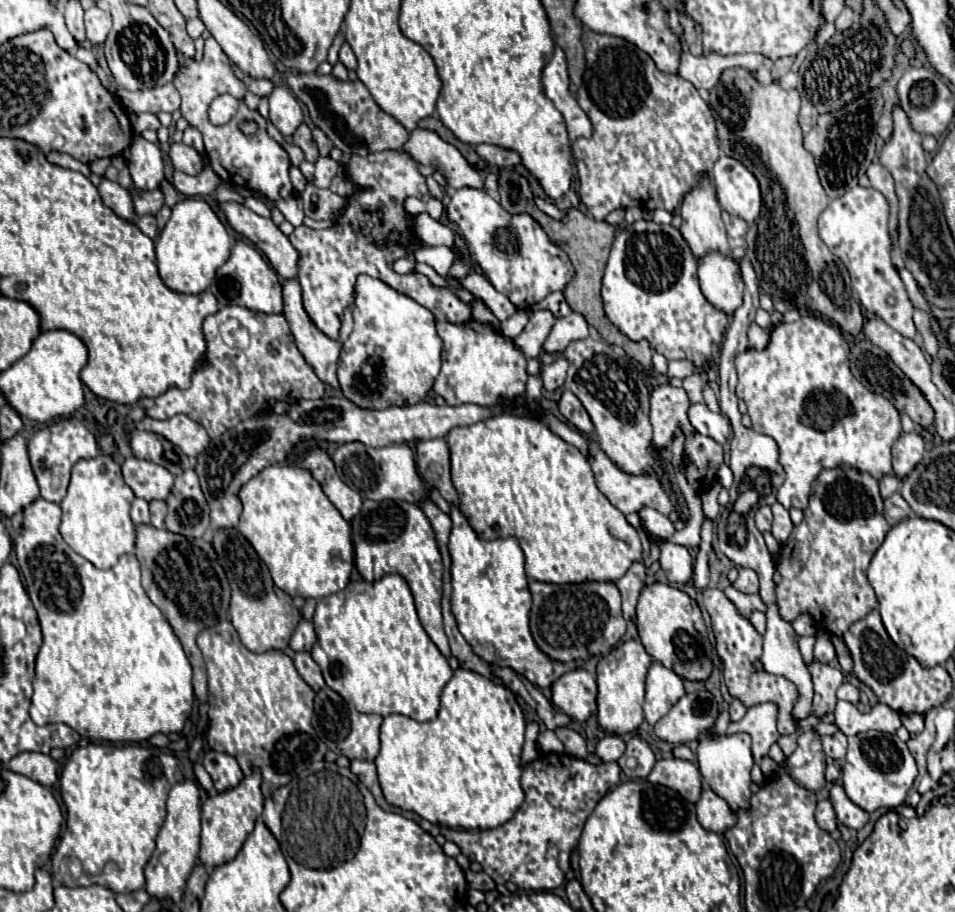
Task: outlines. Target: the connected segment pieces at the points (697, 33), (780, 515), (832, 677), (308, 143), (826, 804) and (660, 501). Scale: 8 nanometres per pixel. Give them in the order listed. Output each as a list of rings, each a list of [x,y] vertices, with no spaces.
[[[682,12],[680,16],[680,24],[684,28],[684,38],[686,38],[686,44],[688,44],[688,50],[692,56],[702,56],[704,54],[704,48],[702,48],[702,30],[700,30],[700,24],[694,22],[690,16],[686,16],[686,12]]]
[[[782,504],[772,506],[774,520],[772,520],[772,536],[778,540],[778,544],[784,544],[792,532],[792,520],[788,516],[788,510]]]
[[[812,660],[808,664],[814,684],[814,698],[812,698],[812,716],[826,716],[836,708],[836,690],[844,682],[844,674],[840,670],[830,668],[828,664]]]
[[[302,124],[302,126],[296,130],[296,134],[292,134],[292,138],[294,138],[294,144],[304,152],[306,160],[314,164],[316,158],[318,158],[318,148],[316,148],[316,144],[314,144],[314,140],[312,140],[310,128],[308,128],[306,124]]]
[[[820,800],[818,802],[818,806],[816,806],[816,822],[826,832],[836,830],[836,814],[834,814],[834,808],[832,808],[830,800]]]
[[[592,446],[592,458],[588,458],[590,466],[592,466],[592,472],[594,472],[594,478],[596,478],[596,484],[600,488],[600,492],[622,512],[622,514],[632,514],[632,512],[638,512],[640,508],[644,506],[650,506],[662,514],[668,514],[672,510],[672,500],[670,496],[662,490],[660,482],[656,482],[656,478],[652,476],[630,476],[630,474],[624,474],[602,450],[598,450],[598,446]]]

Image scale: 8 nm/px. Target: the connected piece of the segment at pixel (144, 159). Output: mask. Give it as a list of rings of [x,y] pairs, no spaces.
[[[142,136],[136,138],[130,146],[128,168],[134,186],[140,190],[154,190],[164,178],[164,164],[158,146],[144,140]]]

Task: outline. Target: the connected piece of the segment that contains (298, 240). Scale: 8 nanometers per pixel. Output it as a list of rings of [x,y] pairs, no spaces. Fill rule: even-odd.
[[[400,150],[376,152],[370,156],[352,156],[348,166],[348,176],[358,184],[354,196],[338,218],[336,226],[328,230],[310,230],[298,226],[288,238],[292,246],[300,252],[298,260],[298,282],[302,286],[302,300],[308,316],[320,332],[328,338],[338,340],[342,310],[354,300],[354,282],[358,274],[368,274],[380,278],[394,290],[410,296],[424,308],[428,308],[436,320],[446,320],[452,324],[464,324],[470,318],[470,306],[460,302],[450,290],[436,288],[422,274],[396,274],[390,268],[390,258],[412,256],[414,246],[408,236],[412,234],[412,218],[404,212],[402,202],[406,196],[426,196],[426,180],[418,172],[416,162],[410,154]],[[386,240],[386,248],[378,248],[374,242]]]

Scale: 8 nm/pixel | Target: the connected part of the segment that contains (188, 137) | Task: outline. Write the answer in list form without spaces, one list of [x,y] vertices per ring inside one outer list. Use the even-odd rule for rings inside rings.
[[[188,126],[186,130],[184,130],[184,140],[182,140],[184,144],[188,144],[188,146],[192,146],[192,148],[196,148],[200,154],[204,154],[204,144],[202,144],[202,134],[196,130],[196,128],[192,128],[192,126]]]

